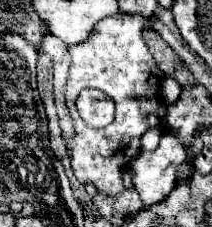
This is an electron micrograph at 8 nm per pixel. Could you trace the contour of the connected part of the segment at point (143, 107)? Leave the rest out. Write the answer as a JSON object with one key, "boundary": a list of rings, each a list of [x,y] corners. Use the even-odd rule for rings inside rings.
{"boundary":[[[111,16],[101,20],[93,32],[93,36],[79,44],[71,46],[71,68],[65,86],[65,100],[71,110],[71,118],[75,124],[75,144],[71,150],[71,168],[79,182],[93,182],[97,190],[105,192],[107,196],[117,196],[123,192],[121,168],[127,168],[129,162],[139,154],[139,138],[141,134],[155,126],[167,132],[167,124],[163,120],[165,110],[157,110],[159,102],[159,84],[161,84],[161,70],[155,64],[145,40],[143,40],[143,26],[147,18],[143,16]],[[85,88],[99,88],[101,92],[109,94],[115,102],[115,120],[105,128],[89,128],[77,108],[75,100]]]}

